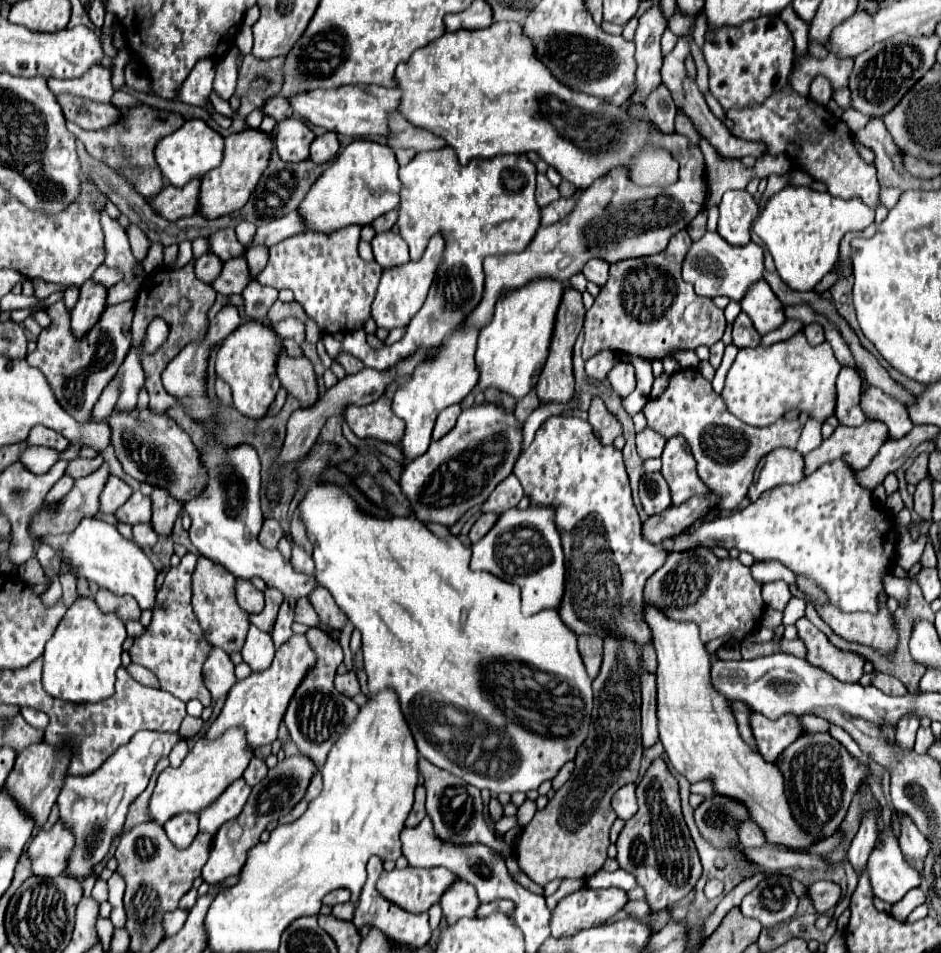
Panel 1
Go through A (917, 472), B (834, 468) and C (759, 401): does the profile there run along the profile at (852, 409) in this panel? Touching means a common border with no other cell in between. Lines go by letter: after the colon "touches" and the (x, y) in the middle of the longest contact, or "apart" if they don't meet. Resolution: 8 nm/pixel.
A: apart
B: apart
C: touches (836, 390)

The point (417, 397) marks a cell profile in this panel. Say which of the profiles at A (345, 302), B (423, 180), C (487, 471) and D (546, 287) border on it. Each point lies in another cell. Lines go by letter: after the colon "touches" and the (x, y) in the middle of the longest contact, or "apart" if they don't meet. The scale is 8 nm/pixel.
A: apart
B: touches (446, 337)
C: touches (420, 454)
D: touches (475, 361)

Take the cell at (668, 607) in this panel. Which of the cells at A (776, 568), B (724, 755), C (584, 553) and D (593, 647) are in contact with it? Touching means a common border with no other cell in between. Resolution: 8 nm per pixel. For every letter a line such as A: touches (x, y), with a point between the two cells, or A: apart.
A: touches (753, 577)
B: touches (677, 620)
C: touches (650, 576)
D: apart

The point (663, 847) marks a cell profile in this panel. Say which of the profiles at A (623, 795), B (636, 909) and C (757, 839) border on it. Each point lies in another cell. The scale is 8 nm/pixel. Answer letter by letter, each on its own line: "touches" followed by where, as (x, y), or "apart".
A: touches (636, 803)
B: touches (648, 905)
C: apart

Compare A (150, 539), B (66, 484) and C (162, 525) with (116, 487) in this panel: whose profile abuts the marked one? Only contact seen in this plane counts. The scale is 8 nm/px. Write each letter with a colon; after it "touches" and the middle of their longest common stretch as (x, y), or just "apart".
A: apart
B: apart
C: apart

